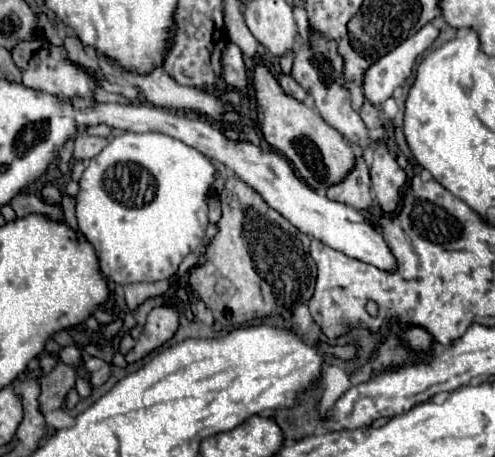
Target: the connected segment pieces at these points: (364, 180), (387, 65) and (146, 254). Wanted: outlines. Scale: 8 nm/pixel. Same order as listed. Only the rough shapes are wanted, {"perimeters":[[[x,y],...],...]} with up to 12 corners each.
{"perimeters":[[[363,158],[351,176],[327,190],[327,198],[369,210],[369,170]],[[429,22],[367,70],[375,106],[411,76],[417,56],[439,36]],[[123,132],[89,160],[79,232],[115,286],[199,250],[217,166]]]}

